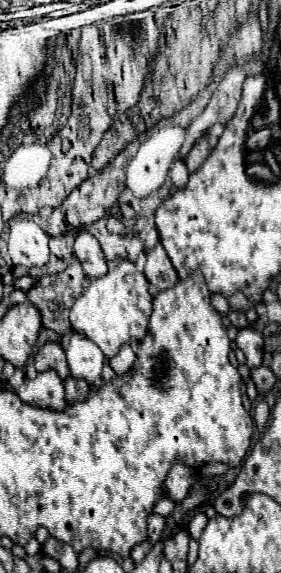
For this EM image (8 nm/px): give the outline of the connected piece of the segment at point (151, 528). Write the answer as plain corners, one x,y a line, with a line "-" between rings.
150,514
148,518
148,538
150,542
158,542
162,538
162,532
166,528
166,518
158,514

